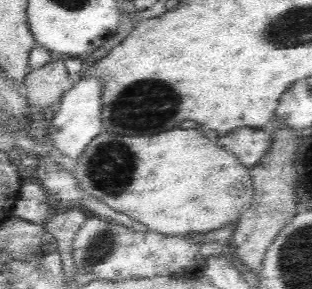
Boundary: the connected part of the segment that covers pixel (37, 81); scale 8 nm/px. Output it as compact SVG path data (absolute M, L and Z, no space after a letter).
M52 58L42 68L28 71L22 85L26 99L28 99L28 105L30 105L30 115L42 117L45 108L58 104L64 97L64 94L74 86L74 84L70 84L71 81L72 79L69 77L66 67L64 67L62 58Z

